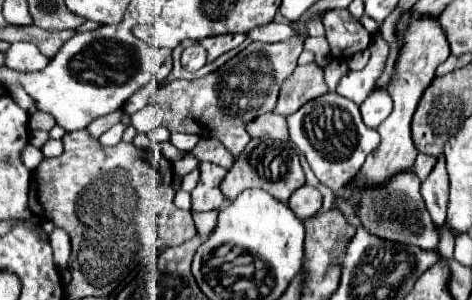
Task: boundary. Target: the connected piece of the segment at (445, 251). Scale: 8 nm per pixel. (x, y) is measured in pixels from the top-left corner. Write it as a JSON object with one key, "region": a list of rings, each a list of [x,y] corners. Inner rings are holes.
{"region":[[[442,229],[442,236],[440,236],[439,238],[437,249],[440,255],[443,255],[444,258],[447,259],[453,258],[454,237],[447,230]]]}

